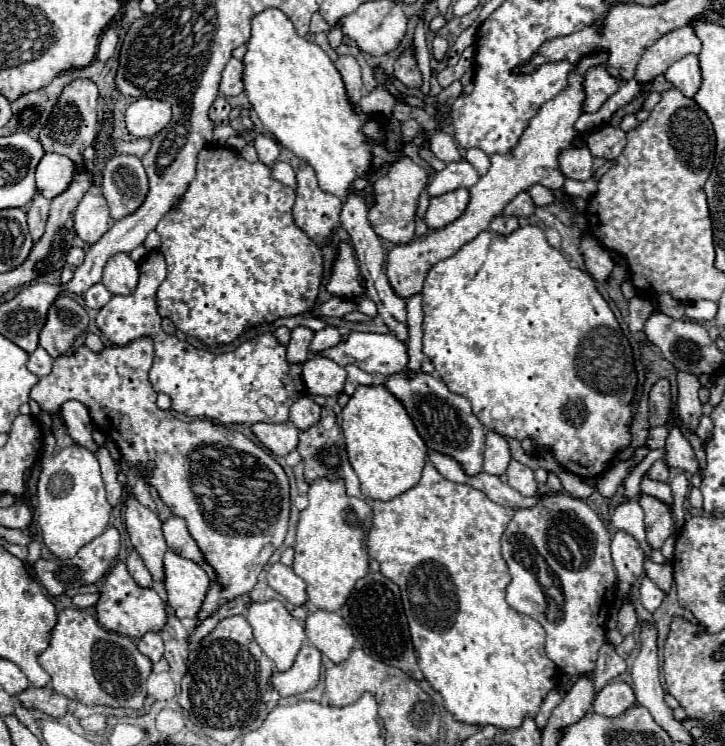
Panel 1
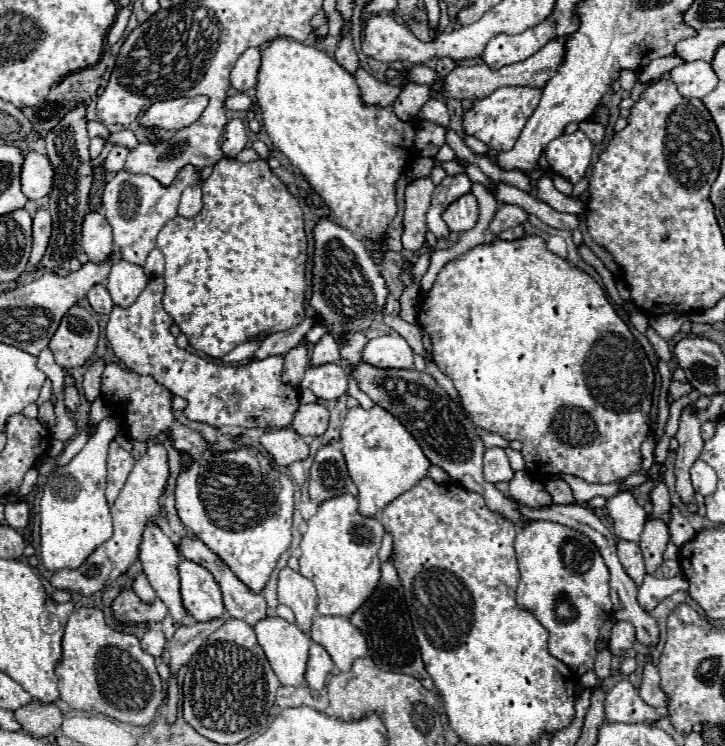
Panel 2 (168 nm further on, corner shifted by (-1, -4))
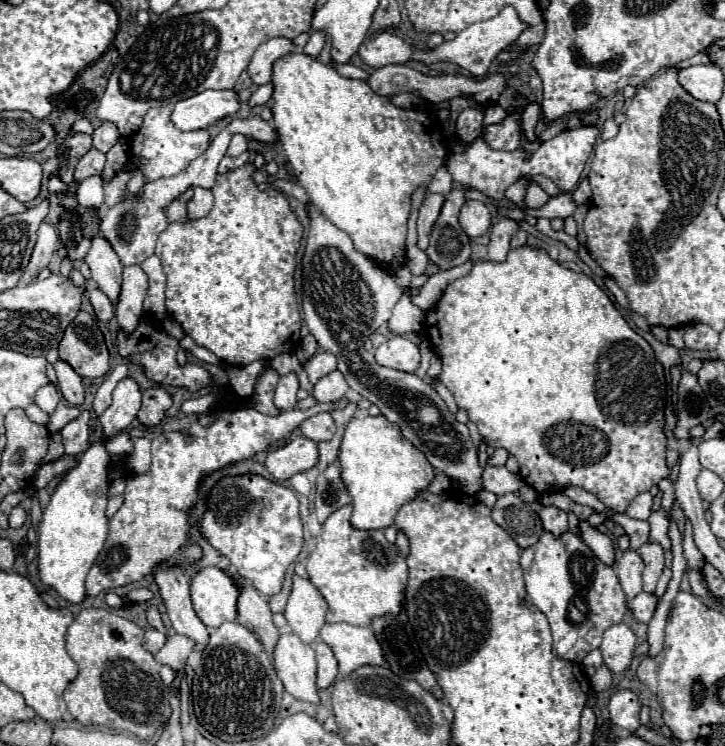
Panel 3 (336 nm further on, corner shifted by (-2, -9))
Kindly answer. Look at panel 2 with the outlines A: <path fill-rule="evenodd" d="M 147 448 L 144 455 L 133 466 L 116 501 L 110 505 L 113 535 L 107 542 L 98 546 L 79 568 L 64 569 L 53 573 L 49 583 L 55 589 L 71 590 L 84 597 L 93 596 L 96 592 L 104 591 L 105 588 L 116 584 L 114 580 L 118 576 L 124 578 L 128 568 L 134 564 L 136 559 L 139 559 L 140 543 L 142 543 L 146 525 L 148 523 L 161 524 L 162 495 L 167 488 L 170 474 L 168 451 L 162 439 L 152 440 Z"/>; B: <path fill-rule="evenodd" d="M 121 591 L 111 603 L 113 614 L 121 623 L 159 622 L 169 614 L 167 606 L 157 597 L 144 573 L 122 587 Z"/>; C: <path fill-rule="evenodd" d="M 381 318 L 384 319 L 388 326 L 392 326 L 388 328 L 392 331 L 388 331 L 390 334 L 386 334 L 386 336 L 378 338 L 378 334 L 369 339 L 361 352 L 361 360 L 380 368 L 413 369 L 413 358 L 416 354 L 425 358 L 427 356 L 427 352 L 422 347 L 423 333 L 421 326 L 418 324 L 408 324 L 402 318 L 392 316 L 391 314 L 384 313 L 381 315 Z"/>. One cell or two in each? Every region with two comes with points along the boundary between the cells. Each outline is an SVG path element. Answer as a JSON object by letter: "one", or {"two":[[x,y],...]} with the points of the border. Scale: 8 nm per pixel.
{"A":"one","B":{"two":[[129,584],[131,589],[146,603],[151,603],[157,597]]},"C":{"two":[[392,331],[394,330],[399,333],[415,354]]}}

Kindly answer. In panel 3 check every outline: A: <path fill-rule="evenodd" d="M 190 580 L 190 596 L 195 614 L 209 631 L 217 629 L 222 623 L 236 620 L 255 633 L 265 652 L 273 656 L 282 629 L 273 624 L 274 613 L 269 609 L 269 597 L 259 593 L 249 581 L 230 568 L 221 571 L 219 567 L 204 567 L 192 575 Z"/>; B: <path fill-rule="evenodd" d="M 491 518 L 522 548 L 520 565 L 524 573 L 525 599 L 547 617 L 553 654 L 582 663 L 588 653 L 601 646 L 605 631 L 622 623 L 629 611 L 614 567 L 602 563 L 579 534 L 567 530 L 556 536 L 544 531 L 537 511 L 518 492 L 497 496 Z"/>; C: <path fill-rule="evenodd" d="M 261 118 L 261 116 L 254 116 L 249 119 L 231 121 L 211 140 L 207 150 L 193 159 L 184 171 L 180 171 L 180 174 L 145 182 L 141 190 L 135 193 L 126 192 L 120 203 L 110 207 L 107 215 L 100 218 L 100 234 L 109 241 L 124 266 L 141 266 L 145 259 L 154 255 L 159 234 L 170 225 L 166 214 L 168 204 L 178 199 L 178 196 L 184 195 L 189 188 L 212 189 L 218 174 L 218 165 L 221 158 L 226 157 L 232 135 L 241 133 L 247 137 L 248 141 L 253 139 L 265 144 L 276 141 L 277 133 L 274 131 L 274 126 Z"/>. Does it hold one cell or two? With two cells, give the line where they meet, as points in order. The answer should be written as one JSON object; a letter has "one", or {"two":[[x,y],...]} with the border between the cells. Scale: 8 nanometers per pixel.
{"A":{"two":[[222,571],[232,579],[239,590],[235,604],[236,620]]},"B":{"two":[[544,531],[532,545],[522,549]]},"C":"one"}

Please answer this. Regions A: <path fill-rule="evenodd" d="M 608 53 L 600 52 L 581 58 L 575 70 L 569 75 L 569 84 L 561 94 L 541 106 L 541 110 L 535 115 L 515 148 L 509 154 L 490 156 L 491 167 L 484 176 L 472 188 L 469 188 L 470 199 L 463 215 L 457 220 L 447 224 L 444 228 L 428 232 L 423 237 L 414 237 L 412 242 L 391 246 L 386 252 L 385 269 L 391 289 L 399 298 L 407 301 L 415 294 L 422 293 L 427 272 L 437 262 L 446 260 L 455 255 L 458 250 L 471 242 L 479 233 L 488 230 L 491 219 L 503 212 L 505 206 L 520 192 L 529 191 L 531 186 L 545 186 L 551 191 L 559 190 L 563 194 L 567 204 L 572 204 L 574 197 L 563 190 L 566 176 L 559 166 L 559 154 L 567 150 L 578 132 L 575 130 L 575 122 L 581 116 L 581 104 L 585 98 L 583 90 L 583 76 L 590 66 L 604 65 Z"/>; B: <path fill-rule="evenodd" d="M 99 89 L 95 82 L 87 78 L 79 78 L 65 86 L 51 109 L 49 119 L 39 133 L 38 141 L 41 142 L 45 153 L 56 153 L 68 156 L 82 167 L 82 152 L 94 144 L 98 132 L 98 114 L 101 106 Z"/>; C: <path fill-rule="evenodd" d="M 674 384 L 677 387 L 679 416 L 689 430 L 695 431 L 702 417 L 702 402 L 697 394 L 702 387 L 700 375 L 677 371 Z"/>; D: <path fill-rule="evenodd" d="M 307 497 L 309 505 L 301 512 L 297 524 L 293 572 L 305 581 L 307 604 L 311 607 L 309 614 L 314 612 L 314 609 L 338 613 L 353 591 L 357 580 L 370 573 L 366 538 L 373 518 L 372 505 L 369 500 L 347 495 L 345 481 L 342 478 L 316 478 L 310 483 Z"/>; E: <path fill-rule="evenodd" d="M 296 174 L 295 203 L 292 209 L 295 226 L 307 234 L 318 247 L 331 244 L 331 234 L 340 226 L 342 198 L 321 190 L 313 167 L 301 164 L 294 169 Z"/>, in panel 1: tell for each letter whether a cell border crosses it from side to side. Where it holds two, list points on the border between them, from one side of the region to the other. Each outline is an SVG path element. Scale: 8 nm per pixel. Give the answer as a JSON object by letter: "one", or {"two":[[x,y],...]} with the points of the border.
{"A":"one","B":"one","C":"one","D":"one","E":"one"}

